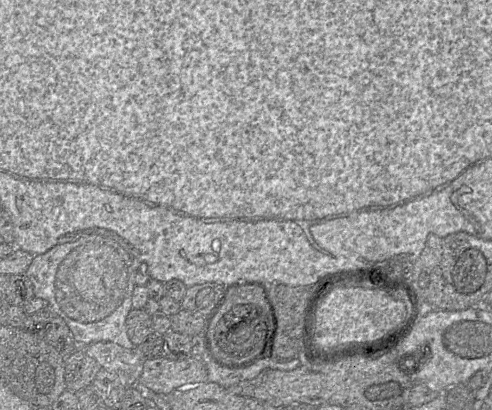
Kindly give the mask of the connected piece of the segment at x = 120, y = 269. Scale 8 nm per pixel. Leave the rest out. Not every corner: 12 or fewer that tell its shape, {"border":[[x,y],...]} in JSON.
{"border":[[85,236],[34,255],[34,297],[79,347],[135,348],[134,258]]}

